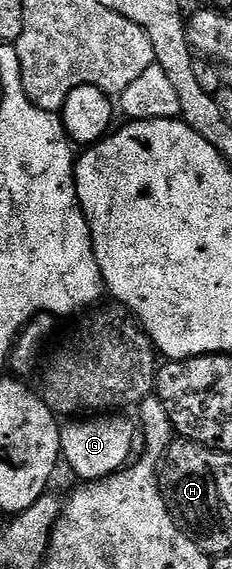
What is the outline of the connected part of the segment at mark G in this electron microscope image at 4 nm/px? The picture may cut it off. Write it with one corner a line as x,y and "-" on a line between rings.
92,415
87,419
72,419
67,422
60,430
60,452
62,461
69,465
78,476
81,482
95,483
105,477
112,476
113,473
120,472
129,464
133,456
132,444
137,444
138,429
135,429
124,415

